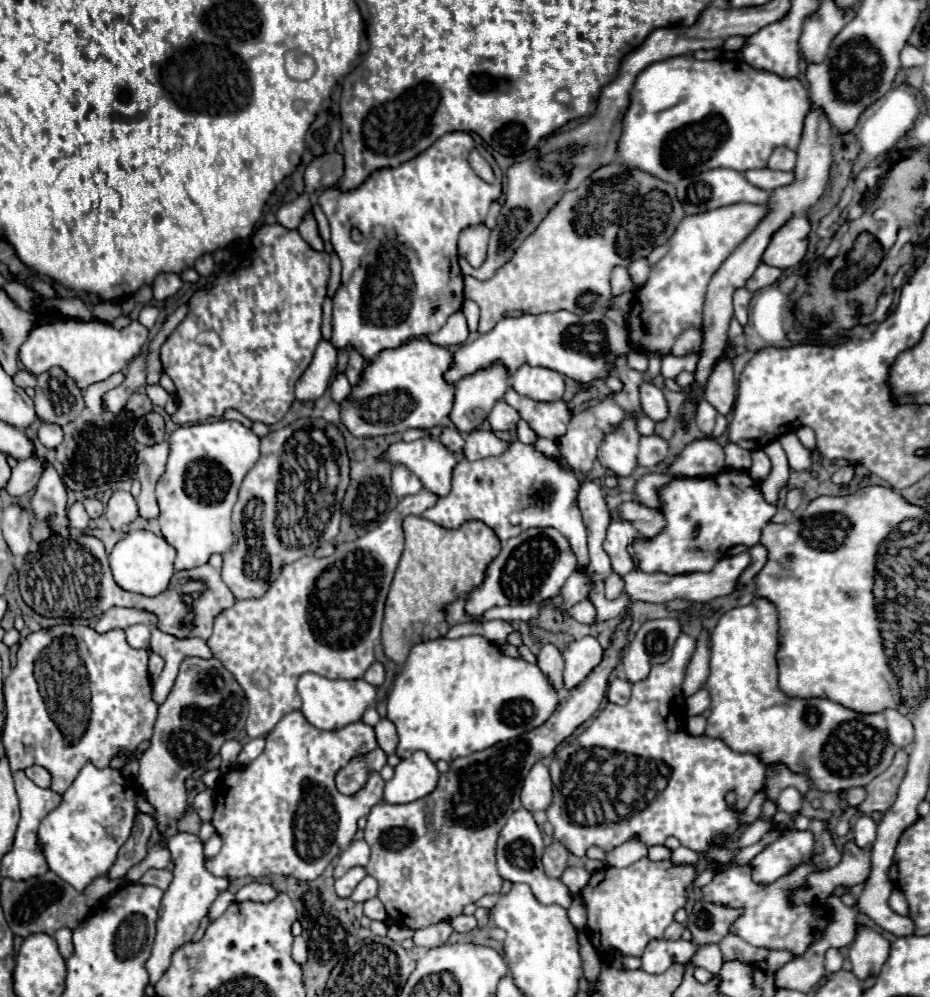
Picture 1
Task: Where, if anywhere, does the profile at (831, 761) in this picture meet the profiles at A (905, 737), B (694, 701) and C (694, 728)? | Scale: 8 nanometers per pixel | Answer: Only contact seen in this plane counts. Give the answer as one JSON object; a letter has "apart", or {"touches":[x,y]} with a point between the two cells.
{"A":{"touches":[887,732]},"B":{"touches":[709,695]},"C":{"touches":[705,726]}}

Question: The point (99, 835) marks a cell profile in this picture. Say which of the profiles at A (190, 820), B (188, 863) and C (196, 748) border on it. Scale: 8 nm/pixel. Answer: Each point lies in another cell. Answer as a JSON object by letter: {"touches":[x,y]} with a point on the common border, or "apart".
{"A":"apart","B":"apart","C":{"touches":[146,797]}}

